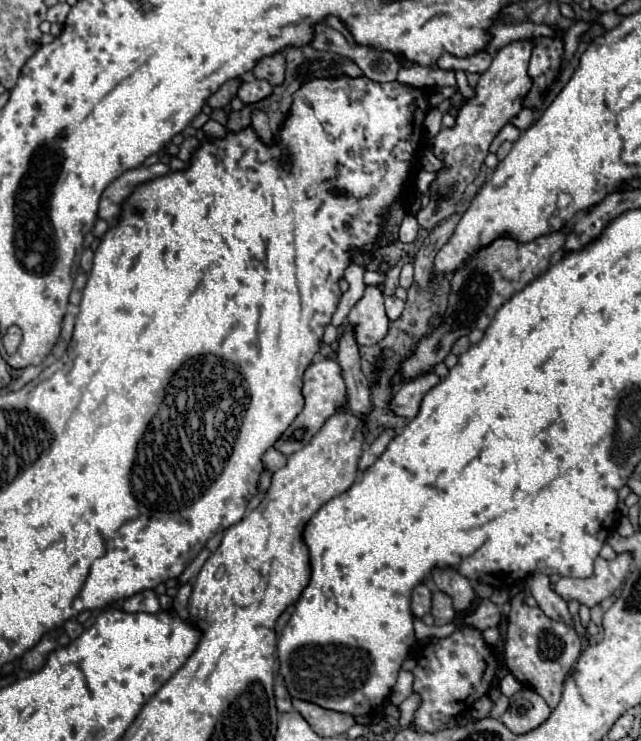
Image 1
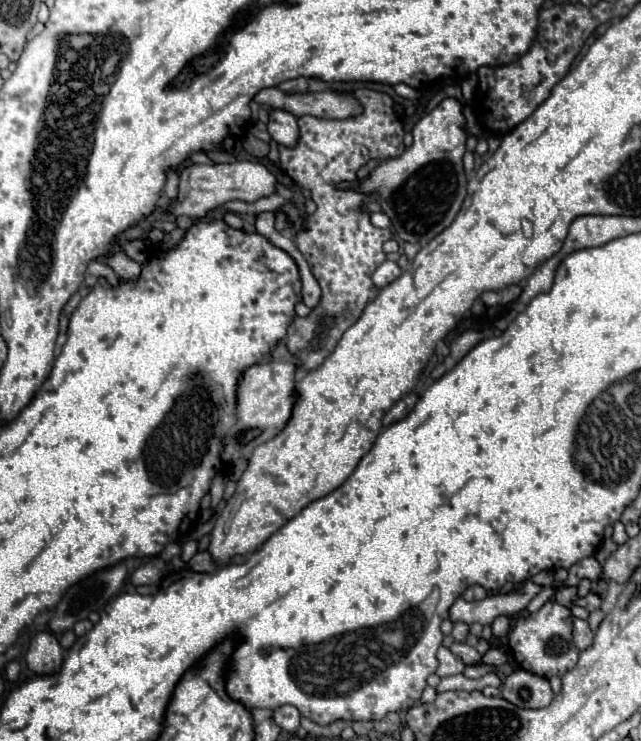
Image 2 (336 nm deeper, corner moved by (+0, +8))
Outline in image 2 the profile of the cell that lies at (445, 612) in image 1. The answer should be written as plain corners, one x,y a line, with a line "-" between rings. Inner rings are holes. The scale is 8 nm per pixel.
456,622
452,632
448,636
444,636
444,646
450,646
452,642
464,642
466,640
466,634
468,634
468,626
464,622

